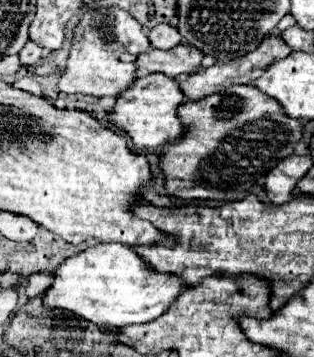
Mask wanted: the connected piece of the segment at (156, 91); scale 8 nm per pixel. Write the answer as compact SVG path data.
M148 74L138 78L124 94L118 96L118 102L110 114L110 120L116 128L122 128L130 134L134 148L150 150L162 148L166 142L174 142L184 134L184 124L180 122L176 110L186 100L184 92L180 90L178 82L164 74Z

